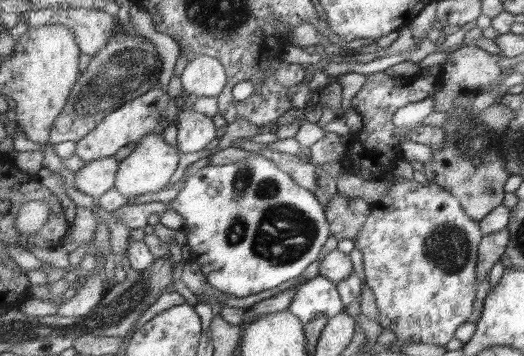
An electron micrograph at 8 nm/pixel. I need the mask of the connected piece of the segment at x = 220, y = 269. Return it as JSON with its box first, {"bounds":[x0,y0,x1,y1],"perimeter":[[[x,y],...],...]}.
{"bounds":[160,151,331,297],"perimeter":[[[256,151],[232,164],[207,165],[198,170],[187,178],[184,188],[172,202],[160,206],[178,212],[184,218],[182,232],[186,234],[186,245],[190,248],[191,259],[199,265],[206,280],[216,290],[236,297],[272,290],[298,278],[309,264],[319,258],[331,235],[326,209],[319,198],[311,190],[296,184],[275,161]]]}

